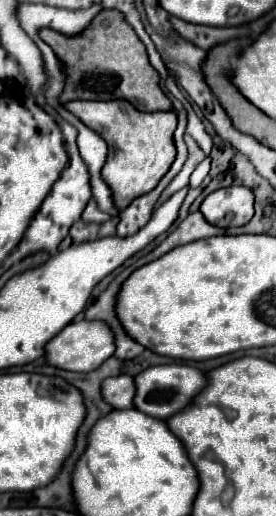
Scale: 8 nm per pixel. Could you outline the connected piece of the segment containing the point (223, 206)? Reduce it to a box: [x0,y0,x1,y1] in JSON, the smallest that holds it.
[201,186,255,228]

